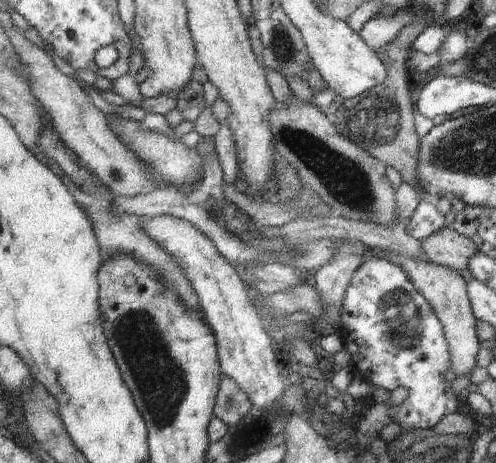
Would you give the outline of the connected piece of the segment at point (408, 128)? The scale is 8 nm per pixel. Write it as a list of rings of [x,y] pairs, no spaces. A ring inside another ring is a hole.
[[[411,8],[411,12],[417,14],[415,22],[403,26],[399,30],[399,34],[395,36],[393,44],[387,44],[383,48],[383,60],[385,60],[385,68],[387,68],[387,78],[383,80],[383,84],[373,86],[371,90],[363,92],[357,98],[345,100],[341,104],[341,108],[333,114],[331,124],[337,126],[339,134],[343,134],[345,138],[349,138],[357,146],[361,146],[373,158],[381,160],[387,166],[393,166],[399,172],[403,184],[409,184],[415,190],[419,202],[421,200],[429,202],[431,198],[421,188],[419,174],[417,174],[417,166],[419,166],[419,136],[415,134],[415,128],[413,128],[413,102],[409,98],[411,96],[409,94],[409,86],[411,84],[409,84],[407,60],[409,60],[409,48],[411,48],[413,40],[425,30],[425,26],[435,24],[435,20],[433,20],[433,16],[427,16],[421,10],[415,12]]]

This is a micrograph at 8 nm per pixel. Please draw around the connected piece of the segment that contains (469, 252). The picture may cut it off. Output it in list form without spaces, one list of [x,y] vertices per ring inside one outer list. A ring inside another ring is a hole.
[[[443,228],[441,232],[435,232],[421,240],[421,250],[427,252],[427,260],[431,264],[455,270],[457,274],[461,270],[467,270],[469,258],[479,254],[477,246],[467,236],[449,228]]]

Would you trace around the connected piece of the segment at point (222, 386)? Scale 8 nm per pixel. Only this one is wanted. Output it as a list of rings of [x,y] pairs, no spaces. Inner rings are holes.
[[[221,376],[213,414],[215,414],[215,416],[221,416],[221,420],[223,420],[227,426],[235,426],[235,424],[239,422],[239,418],[243,418],[243,416],[249,414],[249,408],[251,408],[251,402],[249,402],[249,398],[241,392],[241,388],[235,386],[231,378]]]

